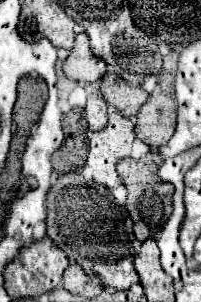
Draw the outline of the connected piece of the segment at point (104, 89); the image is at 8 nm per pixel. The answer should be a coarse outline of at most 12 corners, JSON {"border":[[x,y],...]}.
{"border":[[108,72],[100,82],[104,100],[122,116],[136,116],[146,102],[142,88]]}

